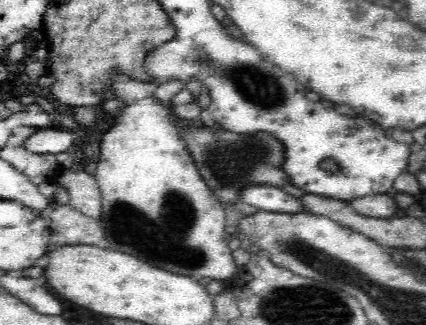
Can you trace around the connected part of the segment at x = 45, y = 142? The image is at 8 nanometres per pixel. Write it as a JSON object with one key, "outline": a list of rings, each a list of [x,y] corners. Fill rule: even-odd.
{"outline":[[[34,128],[34,133],[24,142],[28,152],[38,155],[64,153],[74,141],[72,132],[60,131],[52,128]]]}

